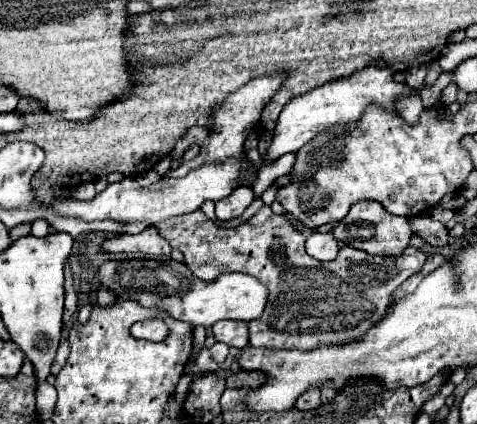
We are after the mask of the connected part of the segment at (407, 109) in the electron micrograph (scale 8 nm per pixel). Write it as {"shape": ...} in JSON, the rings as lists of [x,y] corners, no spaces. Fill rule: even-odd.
{"shape":[[[409,95],[409,97],[399,97],[395,103],[397,113],[407,121],[407,123],[417,123],[421,111],[423,111],[423,103],[419,99],[419,95]]]}

